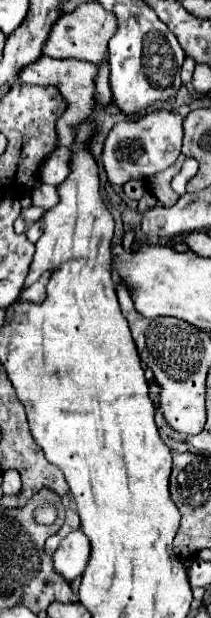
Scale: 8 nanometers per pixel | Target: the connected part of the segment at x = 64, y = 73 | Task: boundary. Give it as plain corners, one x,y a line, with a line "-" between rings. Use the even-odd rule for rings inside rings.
40,56
36,62
28,64
18,72
18,82
20,84
40,84
40,86
56,86
60,94
68,100
70,108
58,118
56,122
56,144
58,146
68,146
76,138
76,124
80,124
84,118
90,116
94,108
94,76
96,76
96,66
88,64
84,60
56,60
48,56

